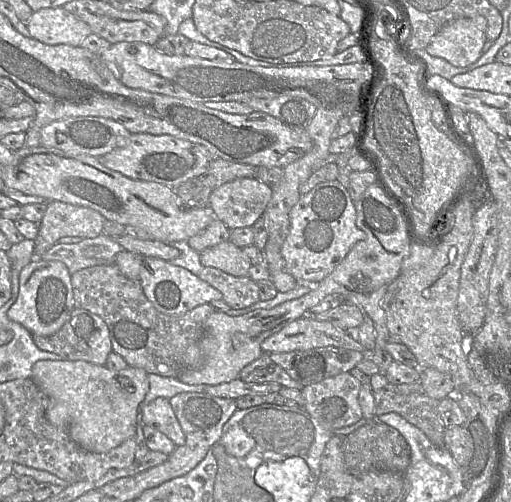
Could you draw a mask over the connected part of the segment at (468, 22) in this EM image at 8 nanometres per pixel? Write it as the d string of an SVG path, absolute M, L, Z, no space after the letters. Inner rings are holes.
M483 16L456 19L443 26L425 48L426 52L456 67L467 67L483 55L487 41Z

